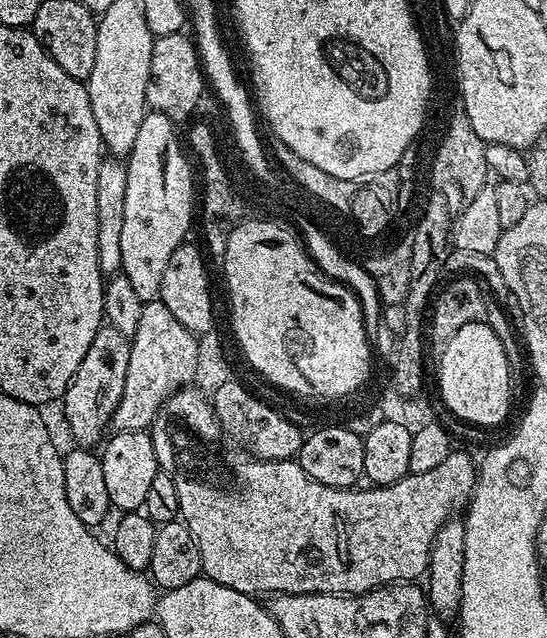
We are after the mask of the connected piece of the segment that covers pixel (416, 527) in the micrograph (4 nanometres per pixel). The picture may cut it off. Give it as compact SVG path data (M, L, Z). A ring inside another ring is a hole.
M183 387L167 399L154 417L154 422L150 424L148 432L152 439L152 447L156 447L159 470L163 473L170 473L176 483L178 512L181 520L185 521L188 531L192 531L192 535L200 547L203 574L224 587L232 587L236 591L251 595L262 595L258 593L266 593L265 595L275 593L340 593L353 595L355 593L367 593L373 589L381 589L383 585L417 582L425 574L428 567L428 559L430 558L436 531L440 531L440 527L444 527L446 521L461 514L469 506L476 484L476 461L473 461L468 454L458 453L458 451L451 451L448 459L444 459L444 463L438 464L437 467L432 467L432 471L409 472L404 479L400 479L391 485L365 487L366 489L362 489L363 487L337 489L336 487L328 487L324 483L316 483L316 479L312 479L308 475L308 471L304 471L304 467L298 465L297 460L260 461L251 456L245 448L237 447L238 449L233 449L230 445L222 445L224 430L218 421L218 417L214 414L214 406L207 398L205 401L194 390L194 387Z

